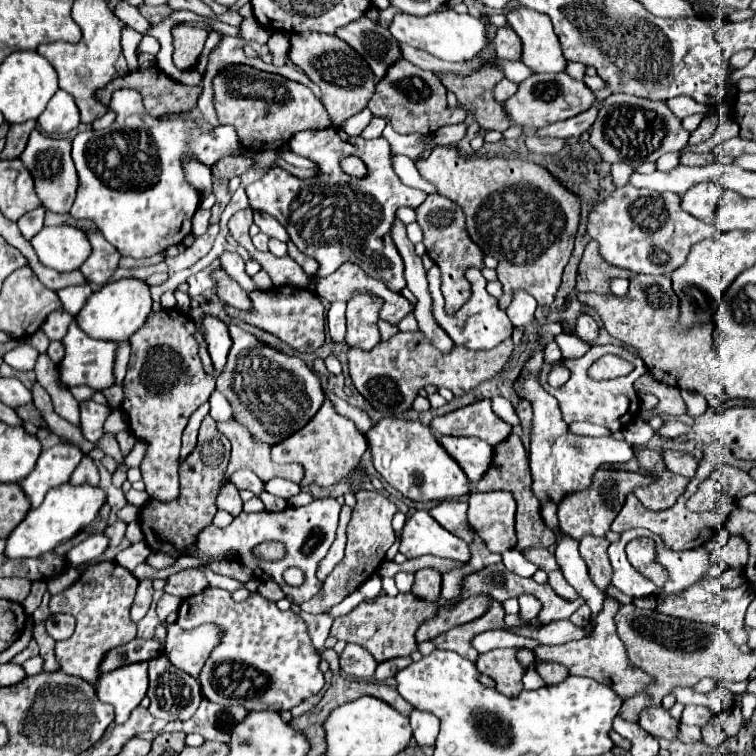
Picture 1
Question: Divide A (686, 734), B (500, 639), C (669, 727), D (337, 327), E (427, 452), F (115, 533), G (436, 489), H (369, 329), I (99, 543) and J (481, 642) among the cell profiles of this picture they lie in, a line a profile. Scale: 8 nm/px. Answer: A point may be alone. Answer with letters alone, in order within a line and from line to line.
A
B J
C
D
E G
F
H
I

